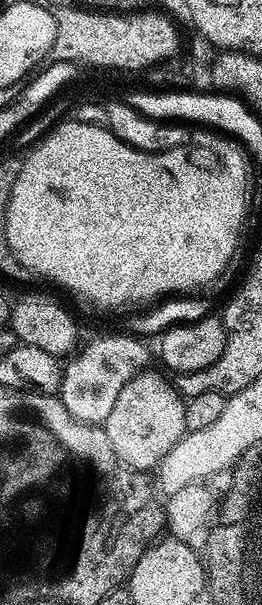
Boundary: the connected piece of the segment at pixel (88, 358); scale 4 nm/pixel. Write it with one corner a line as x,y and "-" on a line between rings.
132,334
125,335
96,336
84,349
81,347
75,354
69,355
63,365
58,393
60,403
83,424
103,425
110,410
114,410
114,402
118,394
122,394
122,388
149,367
145,341

